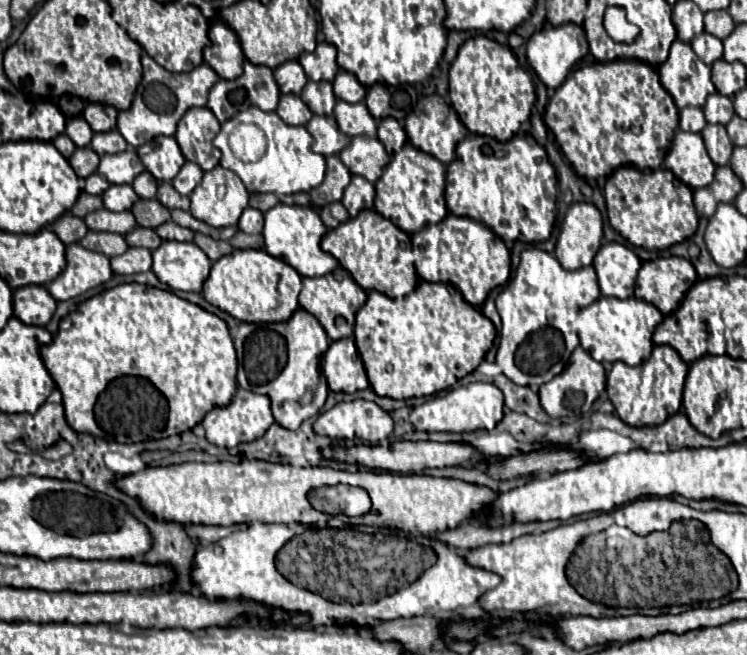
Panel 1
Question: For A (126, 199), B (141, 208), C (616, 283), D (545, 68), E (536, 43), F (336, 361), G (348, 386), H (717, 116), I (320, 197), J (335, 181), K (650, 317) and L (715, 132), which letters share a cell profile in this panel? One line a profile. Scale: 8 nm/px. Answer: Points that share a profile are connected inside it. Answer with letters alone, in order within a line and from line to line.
A
B
C
D E
F G
H
I J
K
L

